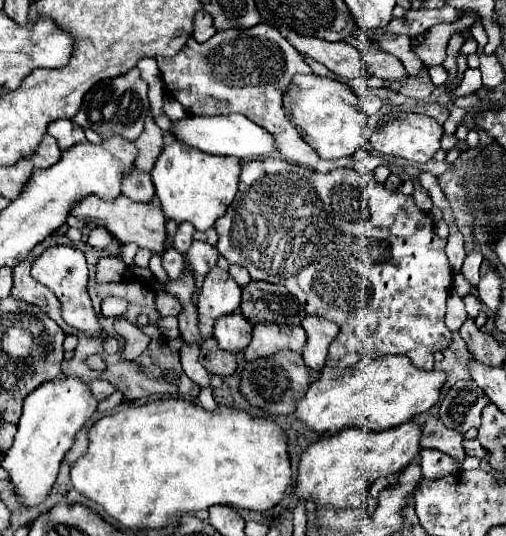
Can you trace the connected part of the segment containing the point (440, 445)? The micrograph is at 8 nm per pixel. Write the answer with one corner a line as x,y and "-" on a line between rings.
427,417
427,421
421,427
421,447
423,449
439,449
447,455
451,455
461,469
461,463
465,459
463,451
463,435
447,429
437,417

